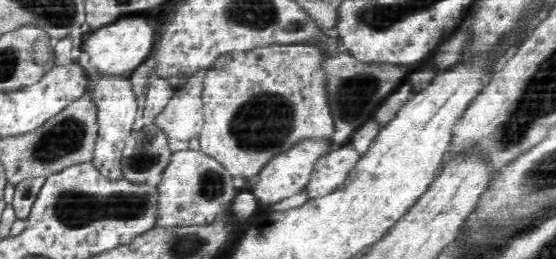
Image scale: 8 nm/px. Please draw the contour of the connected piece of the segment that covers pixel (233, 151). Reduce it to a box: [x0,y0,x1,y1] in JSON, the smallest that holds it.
[199,40,336,179]

